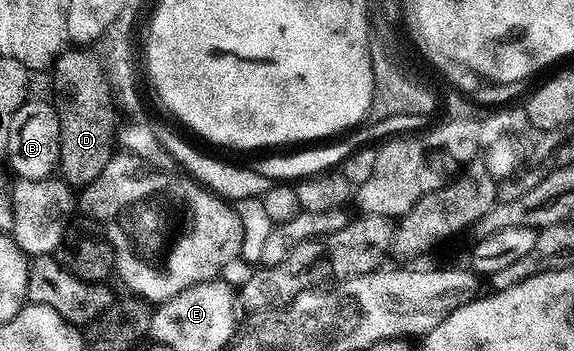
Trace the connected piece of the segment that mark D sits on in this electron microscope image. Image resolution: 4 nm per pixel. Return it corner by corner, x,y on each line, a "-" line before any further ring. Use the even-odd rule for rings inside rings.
80,46
71,50
61,52
51,65
51,99
54,101
60,123
59,173
66,184
83,188
98,178
100,172
105,169
106,162
112,160
112,143
116,144
118,140
118,108
114,103
113,90
107,84
102,66
93,53

